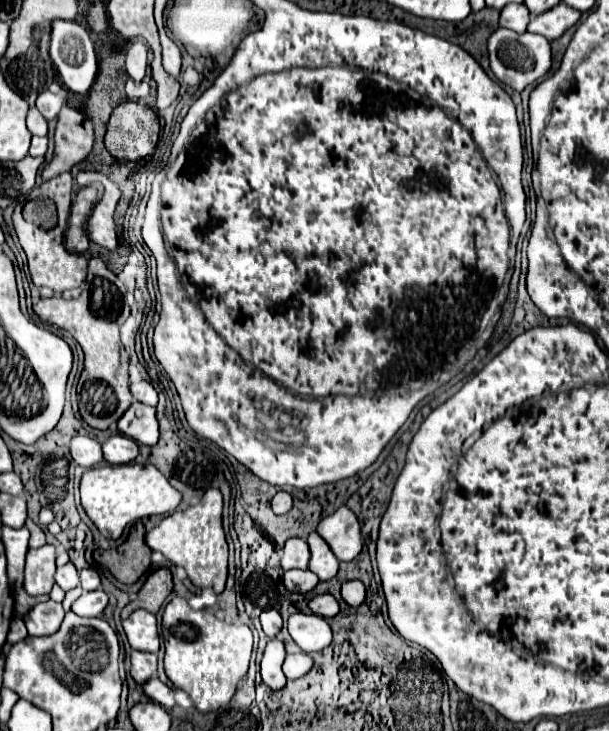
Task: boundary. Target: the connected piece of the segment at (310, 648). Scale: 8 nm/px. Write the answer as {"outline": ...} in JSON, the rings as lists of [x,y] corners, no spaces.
{"outline":[[[294,613],[288,619],[288,631],[296,645],[306,653],[322,651],[332,641],[332,629],[324,617],[314,613]]]}

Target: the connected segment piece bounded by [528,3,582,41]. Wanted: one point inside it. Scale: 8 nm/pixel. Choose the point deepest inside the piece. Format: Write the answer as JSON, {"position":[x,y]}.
{"position":[553,23]}

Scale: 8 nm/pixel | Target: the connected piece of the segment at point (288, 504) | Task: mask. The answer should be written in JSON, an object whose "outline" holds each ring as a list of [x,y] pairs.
{"outline":[[[278,491],[274,495],[274,499],[272,499],[272,511],[276,515],[282,515],[282,513],[286,513],[290,509],[292,509],[292,495],[286,493],[286,491]]]}

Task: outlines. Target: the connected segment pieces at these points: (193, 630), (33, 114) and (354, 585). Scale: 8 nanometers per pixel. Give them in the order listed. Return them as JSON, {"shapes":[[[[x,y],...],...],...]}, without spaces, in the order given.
{"shapes":[[[[174,597],[162,615],[162,635],[164,639],[164,647],[166,647],[166,655],[164,655],[164,669],[168,679],[182,691],[186,691],[192,701],[194,707],[198,711],[216,711],[224,705],[230,703],[238,681],[246,675],[248,671],[248,661],[250,661],[250,653],[252,653],[252,631],[248,625],[230,625],[226,621],[216,619],[212,613],[208,611],[194,611],[186,599],[182,597]]],[[[34,105],[29,108],[26,117],[26,125],[32,135],[46,135],[46,131],[48,131],[46,119],[42,119],[40,111],[38,111]]],[[[346,581],[342,585],[342,599],[350,605],[350,607],[358,607],[362,605],[364,601],[364,595],[366,595],[366,589],[360,581]]]]}

